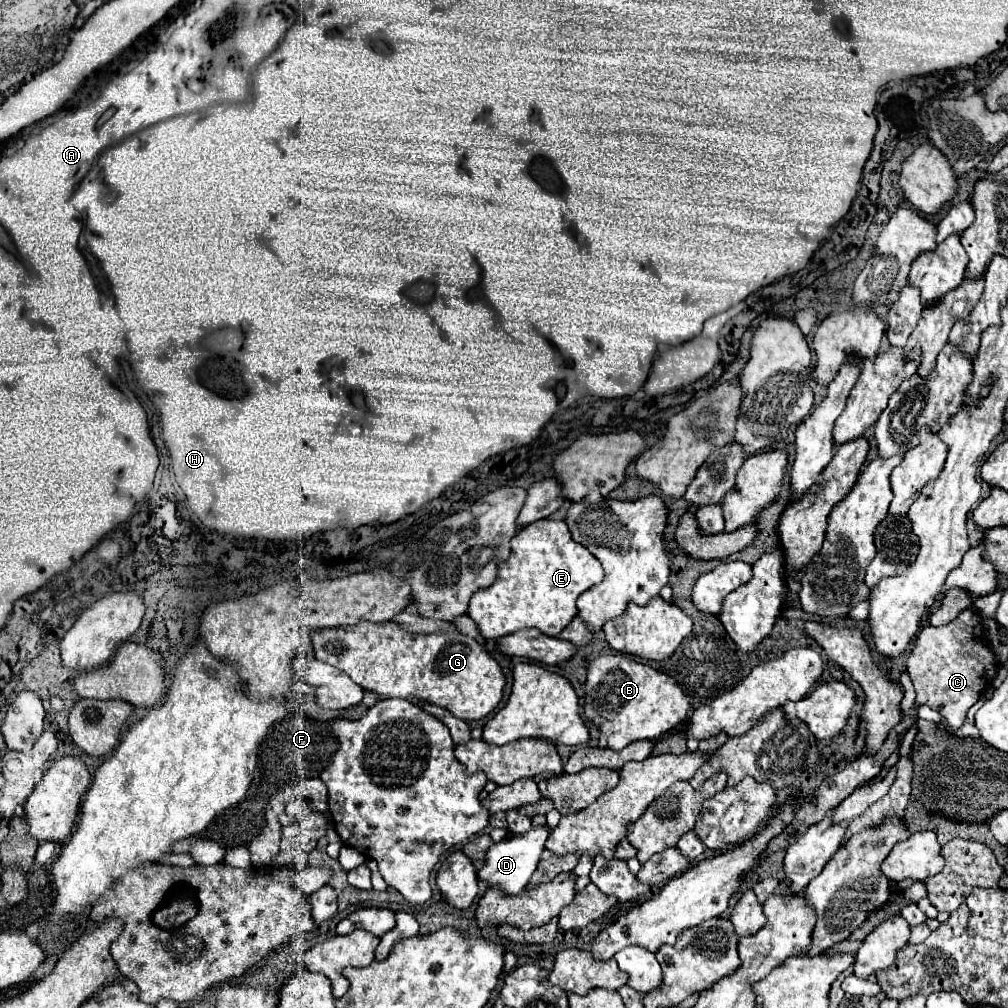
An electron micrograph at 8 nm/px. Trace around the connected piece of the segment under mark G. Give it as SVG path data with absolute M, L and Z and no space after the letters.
M360 621L346 629L322 629L312 633L314 659L346 671L364 691L376 695L426 701L448 709L462 721L478 721L502 701L506 679L500 665L472 637L456 633L410 635L396 623Z

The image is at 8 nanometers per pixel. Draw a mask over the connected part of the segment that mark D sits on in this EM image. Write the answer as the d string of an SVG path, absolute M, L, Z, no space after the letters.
M534 827L530 829L526 835L510 835L506 839L502 839L500 843L494 843L484 859L484 867L478 869L478 879L486 883L488 889L498 889L502 895L514 897L518 893L522 893L522 889L526 887L530 875L534 873L538 859L544 851L544 843L548 839L550 829L548 827Z

